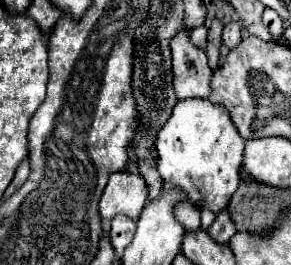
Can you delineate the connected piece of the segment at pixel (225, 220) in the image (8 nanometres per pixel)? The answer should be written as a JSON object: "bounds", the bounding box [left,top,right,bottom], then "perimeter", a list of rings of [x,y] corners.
{"bounds":[208,209,236,243],"perimeter":[[[228,209],[220,211],[214,219],[214,223],[208,227],[208,233],[218,243],[228,243],[230,237],[236,233],[236,225],[232,223],[232,217],[228,215]]]}

